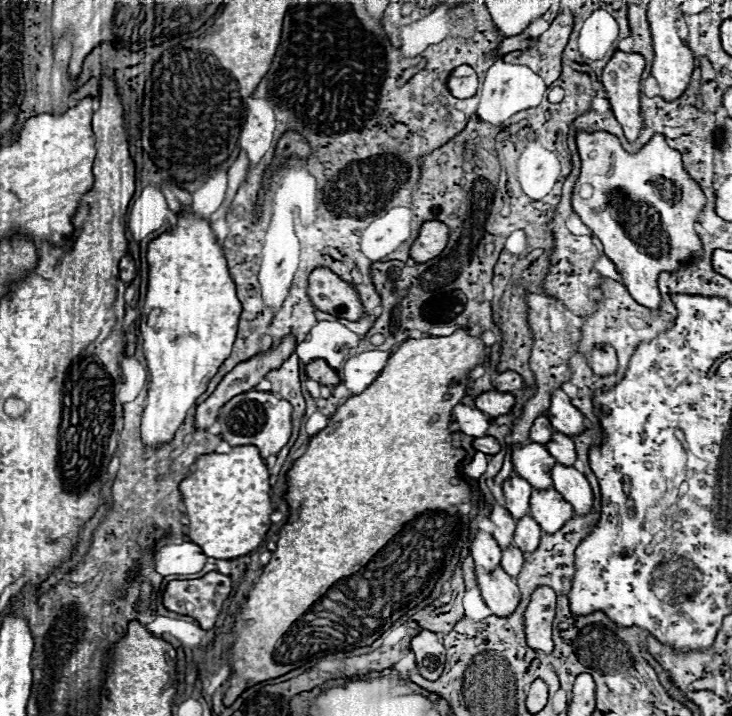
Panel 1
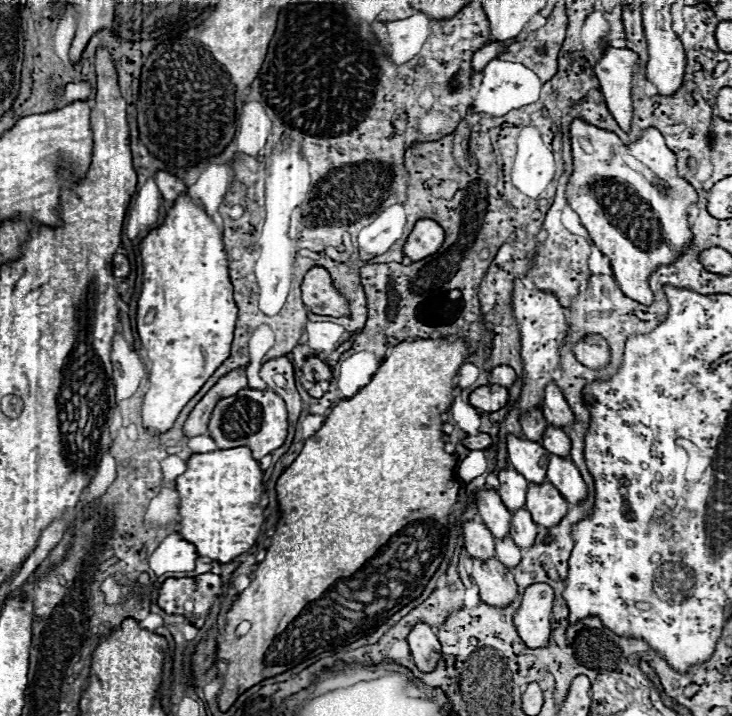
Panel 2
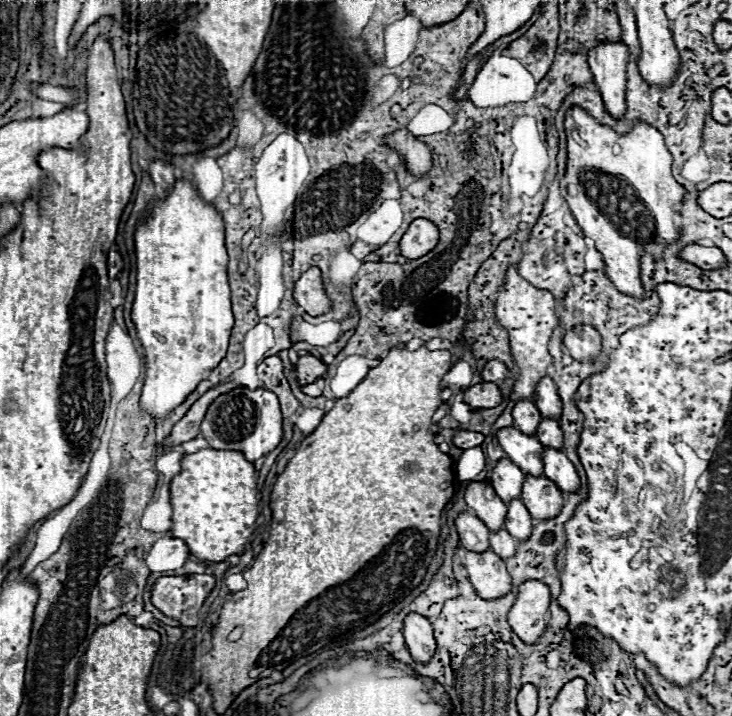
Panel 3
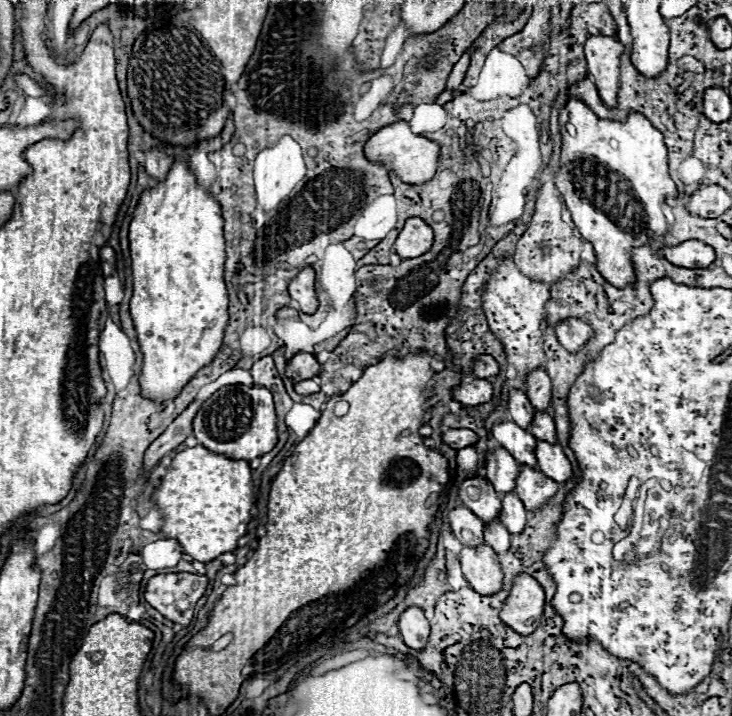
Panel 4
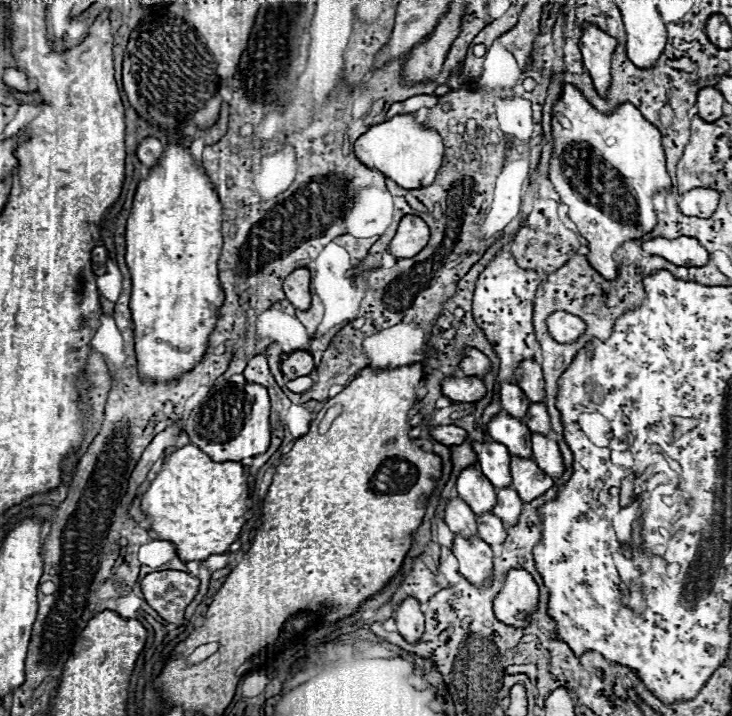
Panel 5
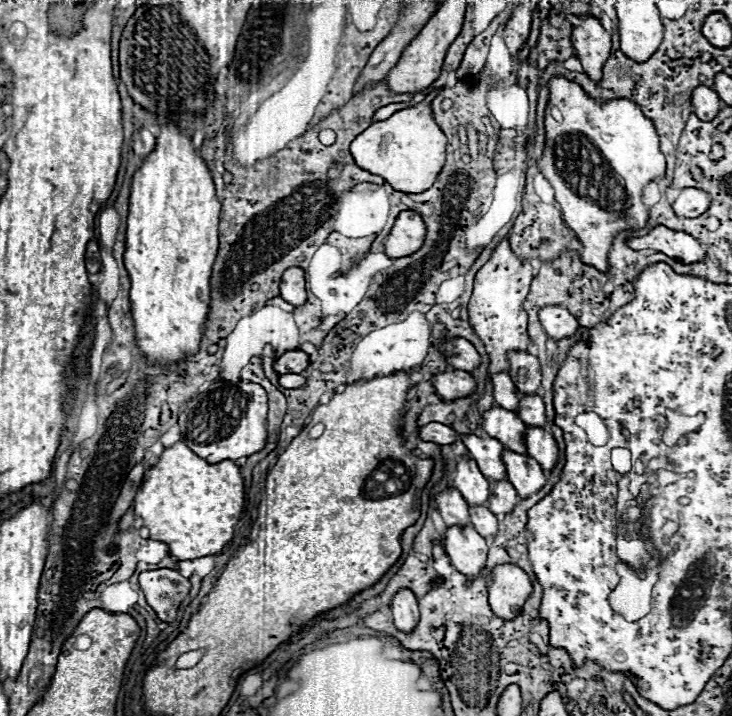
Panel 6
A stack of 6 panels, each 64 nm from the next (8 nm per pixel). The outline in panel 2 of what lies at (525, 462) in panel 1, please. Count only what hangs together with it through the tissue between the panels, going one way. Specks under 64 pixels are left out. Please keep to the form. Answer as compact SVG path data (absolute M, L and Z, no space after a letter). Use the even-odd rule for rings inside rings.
M506 434L506 450L510 464L528 480L544 482L546 480L546 450L540 442L526 440L524 436Z

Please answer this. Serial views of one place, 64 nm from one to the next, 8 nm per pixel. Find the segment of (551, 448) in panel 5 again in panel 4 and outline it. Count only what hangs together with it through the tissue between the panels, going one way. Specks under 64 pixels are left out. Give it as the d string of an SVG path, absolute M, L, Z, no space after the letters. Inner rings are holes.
M536 440L536 460L538 460L538 468L548 478L552 478L560 484L566 482L568 478L572 478L572 466L558 444Z

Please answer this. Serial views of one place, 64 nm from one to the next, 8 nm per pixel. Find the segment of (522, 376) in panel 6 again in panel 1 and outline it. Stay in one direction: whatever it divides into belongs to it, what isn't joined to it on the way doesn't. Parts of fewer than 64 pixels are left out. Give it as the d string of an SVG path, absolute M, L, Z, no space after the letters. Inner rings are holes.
M552 390L550 398L550 408L548 408L548 420L552 422L552 428L556 432L564 432L566 436L582 434L584 426L584 416L572 406L570 398L562 390Z

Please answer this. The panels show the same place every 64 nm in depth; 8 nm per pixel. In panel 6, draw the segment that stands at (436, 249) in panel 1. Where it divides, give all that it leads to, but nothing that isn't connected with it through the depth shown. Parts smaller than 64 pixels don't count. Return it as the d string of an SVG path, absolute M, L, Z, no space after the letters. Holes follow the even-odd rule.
M404 210L398 214L384 242L384 252L390 258L402 258L406 254L414 254L414 250L422 246L424 236L426 236L426 226L422 222L422 216L412 210Z

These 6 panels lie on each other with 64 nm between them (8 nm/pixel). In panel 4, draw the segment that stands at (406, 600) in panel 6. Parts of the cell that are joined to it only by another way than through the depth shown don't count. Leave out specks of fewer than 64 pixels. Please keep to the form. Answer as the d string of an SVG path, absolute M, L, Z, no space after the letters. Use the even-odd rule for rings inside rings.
M410 606L400 614L398 628L400 628L400 636L404 638L404 642L410 648L420 650L422 646L426 646L428 634L430 634L430 624L418 606Z

